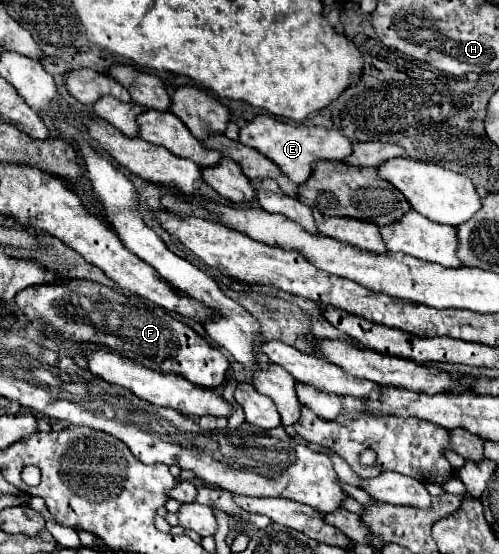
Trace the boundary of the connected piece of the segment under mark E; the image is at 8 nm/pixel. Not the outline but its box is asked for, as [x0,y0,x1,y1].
[240,115,352,183]

